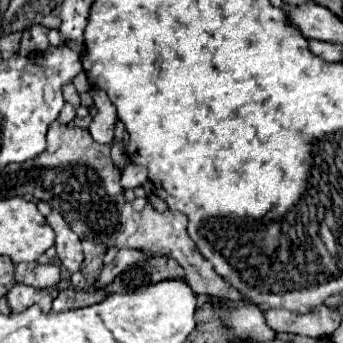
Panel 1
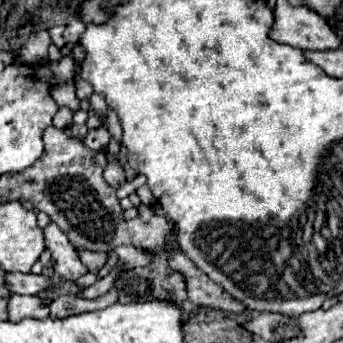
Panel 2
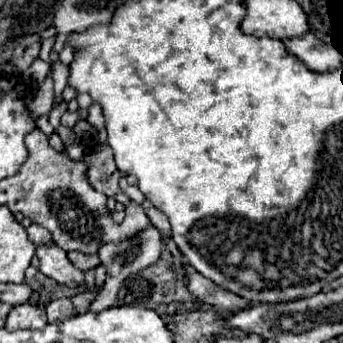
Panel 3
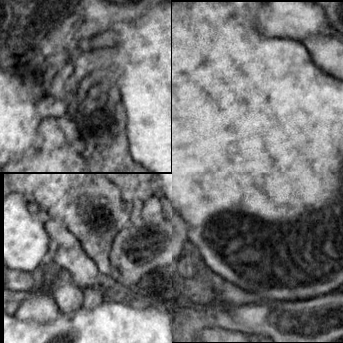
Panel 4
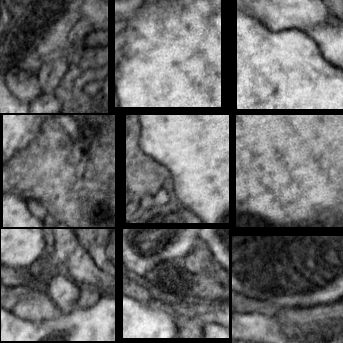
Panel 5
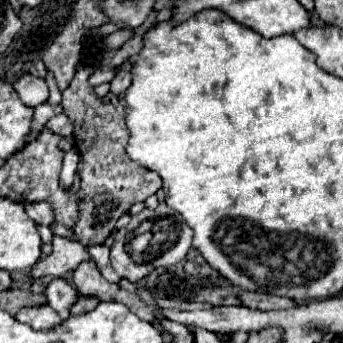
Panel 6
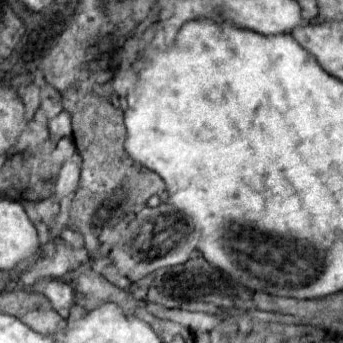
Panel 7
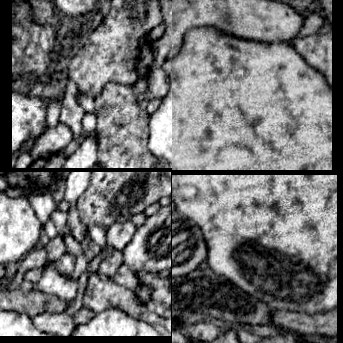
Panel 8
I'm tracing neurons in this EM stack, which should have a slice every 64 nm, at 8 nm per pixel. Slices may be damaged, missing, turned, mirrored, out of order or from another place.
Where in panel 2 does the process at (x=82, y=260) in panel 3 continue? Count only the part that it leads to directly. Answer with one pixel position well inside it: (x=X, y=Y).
(x=94, y=261)

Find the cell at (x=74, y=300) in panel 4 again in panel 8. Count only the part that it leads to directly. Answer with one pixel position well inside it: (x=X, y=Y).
(x=54, y=283)

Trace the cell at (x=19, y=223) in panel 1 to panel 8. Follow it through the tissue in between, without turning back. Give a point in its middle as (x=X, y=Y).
(x=1, y=229)

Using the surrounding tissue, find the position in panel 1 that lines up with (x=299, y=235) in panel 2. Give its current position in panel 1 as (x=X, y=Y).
(x=303, y=227)

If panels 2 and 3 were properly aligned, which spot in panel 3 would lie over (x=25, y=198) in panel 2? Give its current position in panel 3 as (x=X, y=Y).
(x=15, y=205)

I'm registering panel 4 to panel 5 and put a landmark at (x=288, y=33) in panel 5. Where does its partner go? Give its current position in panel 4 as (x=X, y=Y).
(x=280, y=41)

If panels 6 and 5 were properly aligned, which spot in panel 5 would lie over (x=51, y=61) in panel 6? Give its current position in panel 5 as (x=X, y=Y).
(x=45, y=59)

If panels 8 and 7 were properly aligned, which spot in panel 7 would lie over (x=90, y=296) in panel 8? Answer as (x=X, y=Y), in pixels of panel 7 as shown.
(x=84, y=298)

